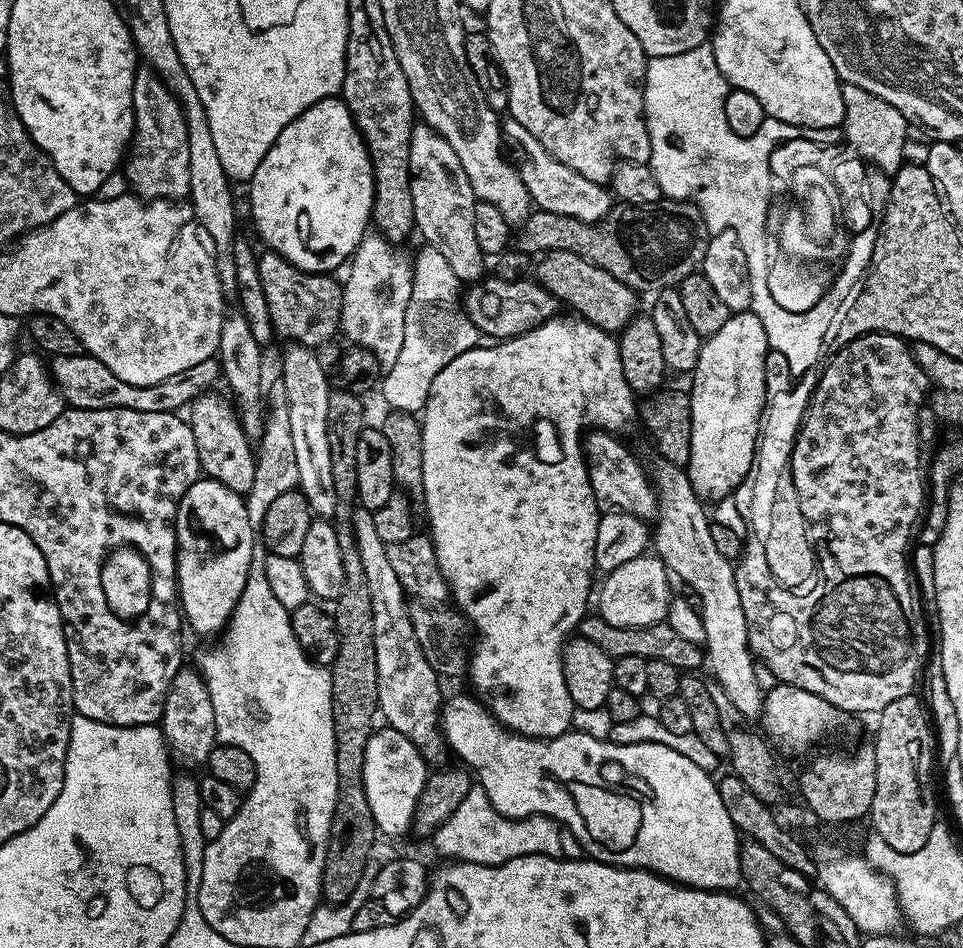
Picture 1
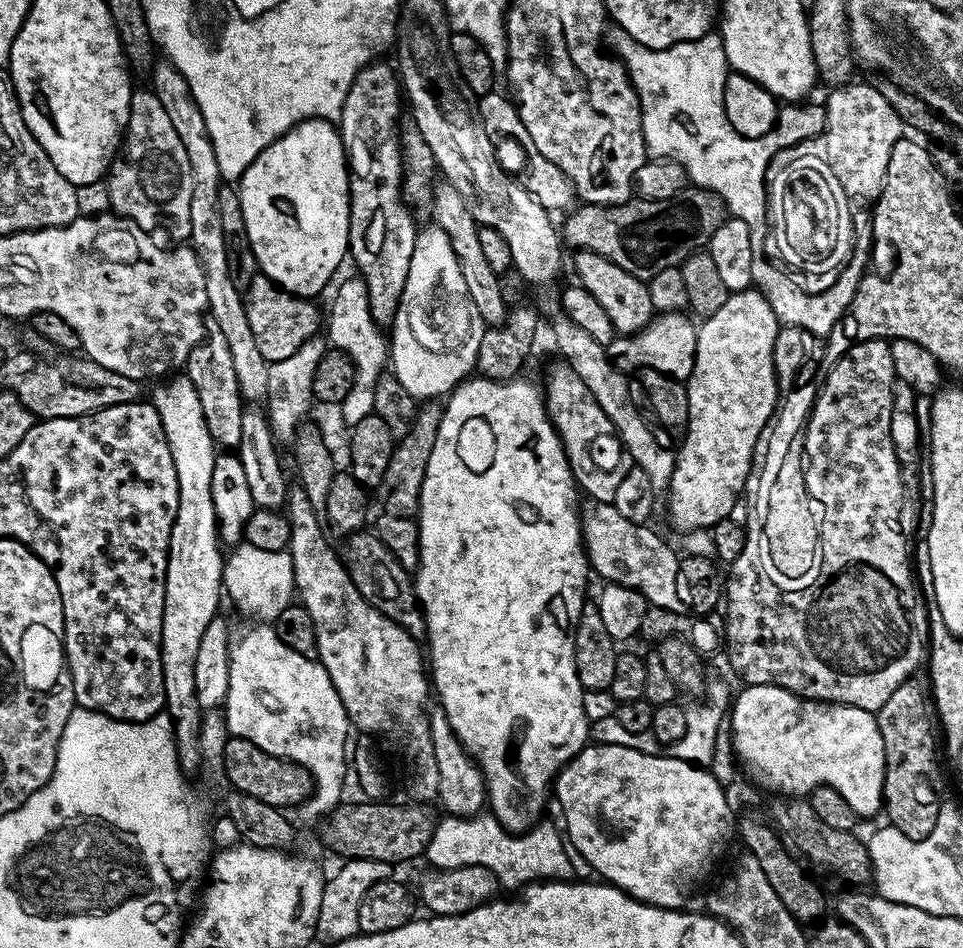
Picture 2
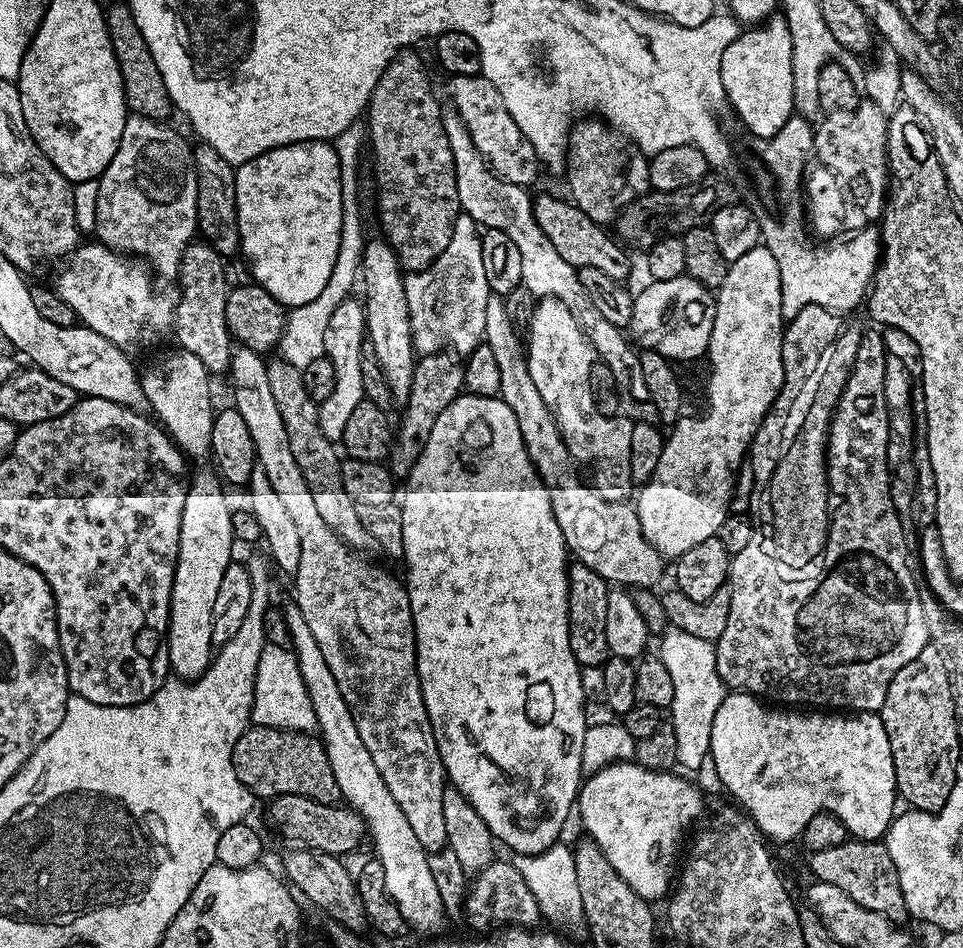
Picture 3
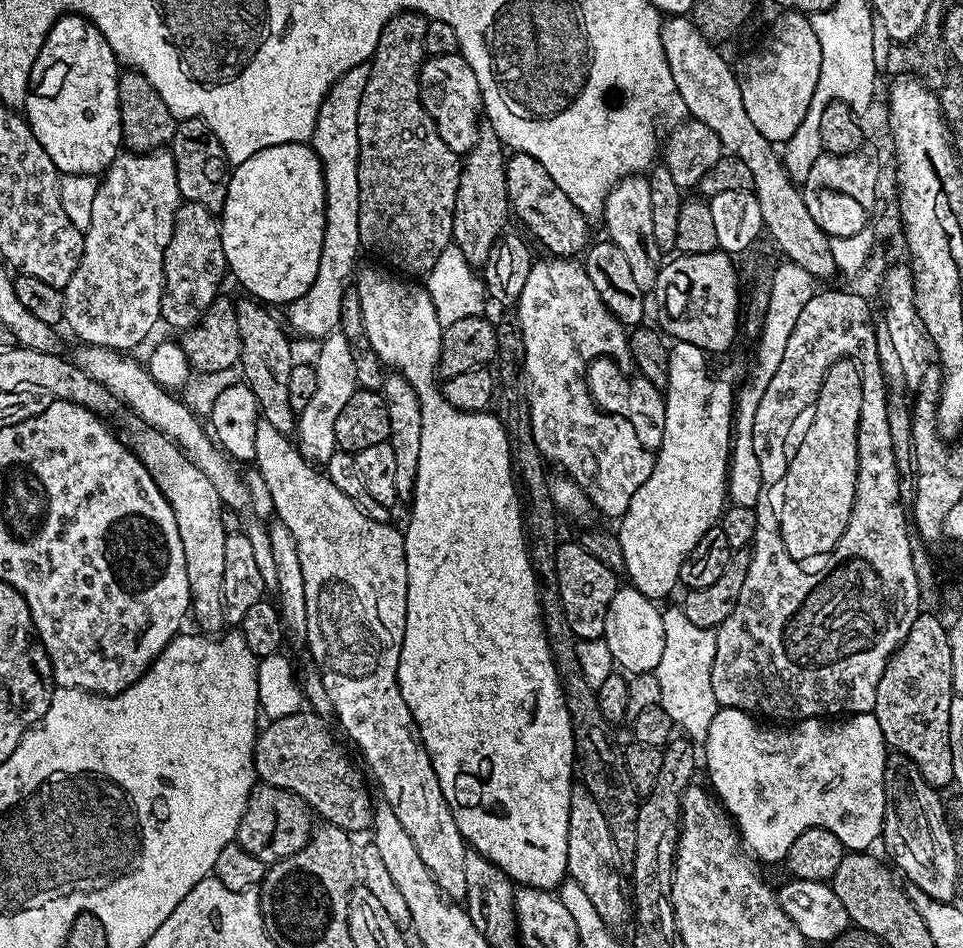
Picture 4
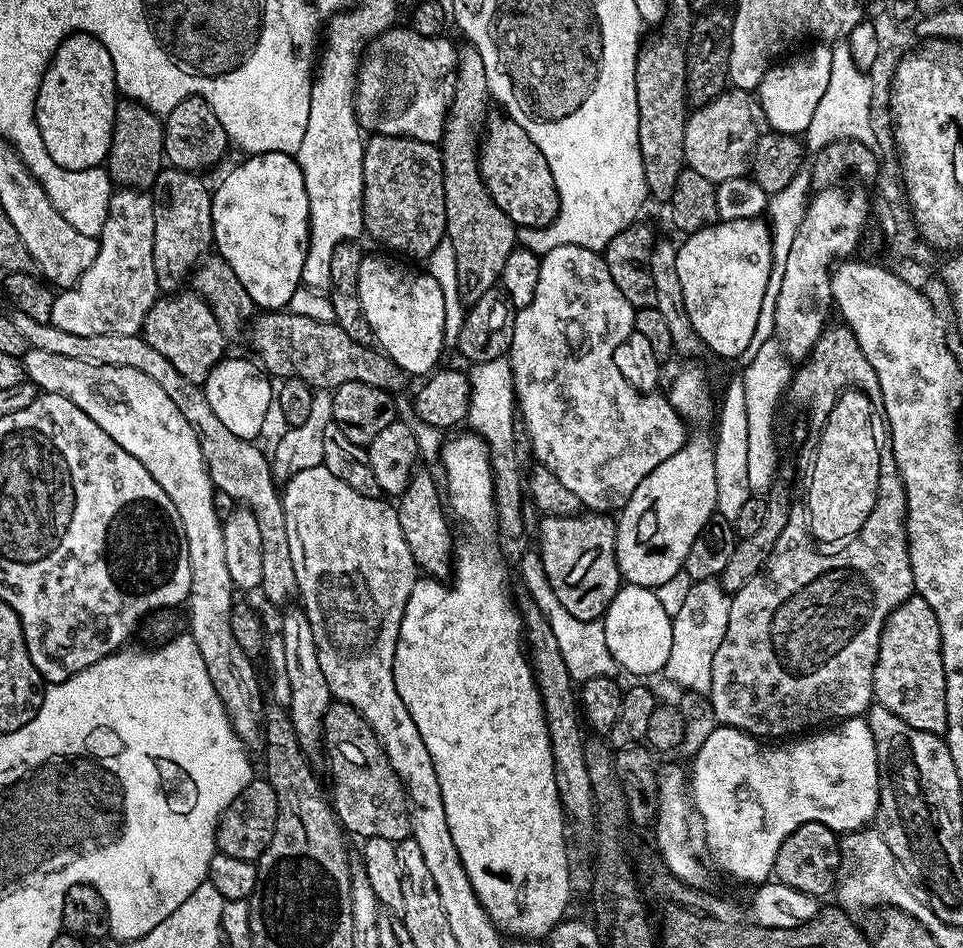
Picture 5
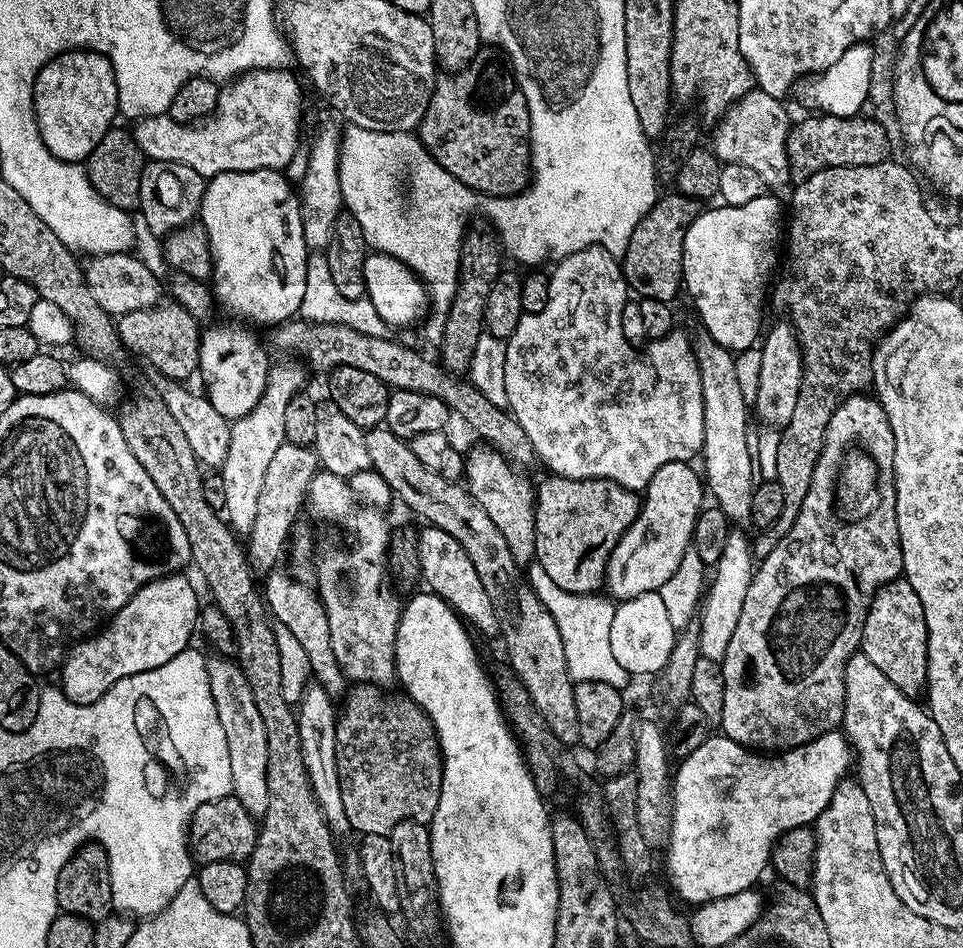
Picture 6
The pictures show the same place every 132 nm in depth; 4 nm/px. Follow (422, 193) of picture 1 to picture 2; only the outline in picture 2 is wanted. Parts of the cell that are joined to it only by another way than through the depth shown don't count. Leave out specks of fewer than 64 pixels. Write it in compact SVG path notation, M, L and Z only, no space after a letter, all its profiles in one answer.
M446 182L437 183L433 190L430 216L434 224L449 235L454 254L461 263L463 280L466 281L471 301L478 306L478 313L484 319L485 325L503 325L505 318L508 317L510 305L502 298L500 276L494 270L490 270L490 266L486 263L482 245L478 243L477 222L470 214L470 210L466 210L466 202L462 202L462 194L458 194L458 190L454 190L454 186Z

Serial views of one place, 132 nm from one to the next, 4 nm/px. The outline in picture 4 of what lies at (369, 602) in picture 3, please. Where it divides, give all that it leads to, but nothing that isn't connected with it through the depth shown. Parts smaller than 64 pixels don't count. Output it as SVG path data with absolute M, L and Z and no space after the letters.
M261 419L254 434L254 454L256 455L255 471L262 474L266 488L270 490L275 515L286 526L286 530L290 530L290 534L294 534L294 542L298 546L298 559L302 561L302 582L306 586L306 626L308 627L306 643L308 643L308 652L312 655L313 662L320 664L318 675L322 686L326 686L326 694L332 703L332 712L334 716L340 719L345 734L356 743L357 750L364 755L364 760L368 763L368 768L372 771L377 786L384 791L383 803L389 804L394 810L394 814L398 814L398 822L402 822L406 834L410 834L423 864L426 865L426 870L430 870L430 874L436 885L440 887L440 891L453 902L463 902L466 898L466 854L468 848L458 830L458 822L454 822L454 814L450 814L450 806L442 794L442 786L438 786L438 774L434 774L434 766L430 762L428 751L424 749L420 732L416 728L416 723L406 706L406 702L402 702L402 694L398 686L398 658L402 654L402 638L406 634L406 594L408 593L408 567L406 566L404 533L399 527L395 528L392 522L375 520L367 516L338 486L334 486L334 482L330 482L328 475L321 469L319 472L316 469L319 467L313 466L302 455L299 448L285 433L274 430L274 426L270 426L270 422L263 419Z

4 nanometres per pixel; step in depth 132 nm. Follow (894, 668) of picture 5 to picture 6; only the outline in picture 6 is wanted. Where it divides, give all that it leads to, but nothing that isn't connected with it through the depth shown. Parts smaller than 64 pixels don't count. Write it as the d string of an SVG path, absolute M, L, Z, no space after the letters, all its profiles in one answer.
M903 578L883 584L876 590L870 610L866 614L866 622L862 626L862 638L859 651L902 694L913 698L919 697L928 687L928 635L926 634L926 614L922 610L922 602L918 602L918 594L914 594L914 586Z

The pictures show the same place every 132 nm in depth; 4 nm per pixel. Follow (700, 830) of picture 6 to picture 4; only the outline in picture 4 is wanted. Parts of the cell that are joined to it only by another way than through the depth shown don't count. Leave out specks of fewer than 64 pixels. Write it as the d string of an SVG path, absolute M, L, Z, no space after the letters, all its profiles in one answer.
M720 708L710 722L708 738L702 745L703 759L708 759L709 781L707 780L707 783L710 785L716 799L723 804L725 810L728 811L728 815L736 823L736 828L740 832L740 839L745 849L757 861L765 860L766 863L772 864L775 860L783 861L787 857L790 846L794 846L794 838L798 838L798 834L802 834L802 830L825 828L830 830L830 834L834 834L844 843L844 847L849 853L867 853L872 848L870 847L871 844L875 840L877 843L881 839L884 831L884 771L886 770L886 758L888 757L889 749L884 743L882 726L878 726L878 718L872 712L858 712L849 715L847 718L801 720L791 726L768 726L772 728L763 728L760 724L763 723L753 716L751 712L743 712L737 708Z

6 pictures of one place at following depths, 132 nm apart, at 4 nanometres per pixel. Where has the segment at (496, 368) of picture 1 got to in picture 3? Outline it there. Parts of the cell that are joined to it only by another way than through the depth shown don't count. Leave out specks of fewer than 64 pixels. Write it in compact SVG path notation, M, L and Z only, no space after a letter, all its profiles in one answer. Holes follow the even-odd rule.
M685 274L662 282L664 308L658 304L633 307L628 325L633 341L645 351L662 354L675 363L700 359L707 353L716 313L715 295ZM461 394L456 397L454 402L450 402L450 406L446 406L446 410L442 410L442 414L438 414L438 422L434 422L434 430L430 430L430 438L426 442L426 450L422 450L418 462L414 462L410 474L403 481L402 495L399 497L398 503L402 510L402 546L404 547L402 564L408 567L406 587L408 589L408 597L410 598L414 634L416 635L418 682L422 690L422 702L426 706L426 714L430 718L434 742L438 746L438 754L444 764L444 774L447 783L451 787L457 788L466 798L466 802L470 802L470 806L474 806L474 810L478 810L478 815L482 818L482 822L486 822L486 826L490 826L492 835L496 837L503 847L505 844L506 847L513 848L513 853L522 856L534 856L539 852L544 852L551 844L557 843L561 839L560 831L563 830L564 823L568 820L568 815L571 812L573 815L574 805L577 803L580 795L582 783L582 773L580 771L582 766L582 744L587 728L590 725L590 718L584 713L586 701L584 691L582 690L582 682L580 681L581 666L570 650L570 634L568 633L568 566L570 563L570 553L568 547L564 544L562 530L558 530L558 522L554 518L554 512L550 506L548 491L544 483L538 478L538 474L526 454L526 446L522 442L522 430L518 430L518 418L514 418L510 406L506 406L504 400L494 396L473 396L471 394Z

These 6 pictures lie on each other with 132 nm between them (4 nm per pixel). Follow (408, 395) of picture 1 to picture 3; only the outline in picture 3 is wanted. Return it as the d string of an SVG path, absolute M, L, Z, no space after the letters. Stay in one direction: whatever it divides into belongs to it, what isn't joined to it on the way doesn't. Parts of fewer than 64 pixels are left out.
M458 218L450 243L423 272L407 273L404 280L412 345L419 355L449 351L467 356L484 338L486 304L491 292L482 263L481 233L476 222Z

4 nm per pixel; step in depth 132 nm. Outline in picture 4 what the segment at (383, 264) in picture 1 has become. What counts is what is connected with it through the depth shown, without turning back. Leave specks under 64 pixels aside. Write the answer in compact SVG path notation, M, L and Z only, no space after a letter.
M334 331L319 341L320 353L314 357L318 386L306 410L298 413L294 443L309 462L327 462L336 451L336 435L334 422L338 422L338 414L342 414L342 406L350 402L350 398L358 391L354 358L350 342L341 332Z

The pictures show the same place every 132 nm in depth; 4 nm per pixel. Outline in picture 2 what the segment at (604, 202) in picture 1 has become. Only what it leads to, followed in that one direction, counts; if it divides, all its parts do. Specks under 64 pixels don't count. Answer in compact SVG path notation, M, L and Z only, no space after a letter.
M493 90L479 97L480 120L486 126L486 134L493 138L505 136L506 139L513 140L524 151L525 168L524 176L522 175L524 189L543 208L549 210L555 210L555 208L571 209L577 199L577 194L570 178L566 174L562 174L562 170L558 170L558 166L554 166L546 158L542 158L542 154L538 154L538 146L534 146L534 138L530 138L530 130L526 130L526 126L522 126L519 108L507 95L505 96L500 93L500 90Z

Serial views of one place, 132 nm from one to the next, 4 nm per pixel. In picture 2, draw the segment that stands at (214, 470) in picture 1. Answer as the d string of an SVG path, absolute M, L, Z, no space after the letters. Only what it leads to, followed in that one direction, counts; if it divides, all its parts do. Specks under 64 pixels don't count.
M211 318L205 319L204 331L207 335L203 342L190 350L186 375L198 392L198 399L202 404L202 418L205 419L210 438L221 449L236 450L239 449L242 438L242 414L246 401L240 394L238 374L234 374L234 362L230 355L230 345L226 342L226 334L222 334L218 322Z

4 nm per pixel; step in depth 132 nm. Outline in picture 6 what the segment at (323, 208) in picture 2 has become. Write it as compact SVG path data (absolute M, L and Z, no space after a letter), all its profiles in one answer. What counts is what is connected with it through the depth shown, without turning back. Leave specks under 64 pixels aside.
M275 168L227 172L211 177L204 189L199 219L206 234L210 234L212 251L210 284L214 289L215 303L219 307L221 304L226 311L233 312L244 320L253 320L256 324L275 326L293 319L302 306L310 249L308 243L304 241L298 192L290 183L289 177Z

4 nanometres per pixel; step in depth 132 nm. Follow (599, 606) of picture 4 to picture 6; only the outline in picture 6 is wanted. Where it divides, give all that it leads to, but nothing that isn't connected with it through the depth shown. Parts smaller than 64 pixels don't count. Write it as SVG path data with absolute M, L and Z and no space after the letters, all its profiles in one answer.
M555 474L545 477L536 488L535 563L550 574L557 586L562 586L562 590L570 594L591 596L599 593L605 587L604 571L608 568L610 554L640 513L641 497L609 480L579 480Z

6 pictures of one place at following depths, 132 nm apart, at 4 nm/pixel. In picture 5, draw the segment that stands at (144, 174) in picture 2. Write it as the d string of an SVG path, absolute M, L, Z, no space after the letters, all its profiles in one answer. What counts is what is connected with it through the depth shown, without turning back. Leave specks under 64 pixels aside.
M120 188L113 191L110 202L108 203L108 213L106 214L106 222L102 226L98 243L100 249L94 258L94 262L89 266L86 278L81 279L80 283L74 288L63 289L59 294L54 295L54 306L52 307L52 319L50 321L54 326L58 326L58 330L66 330L66 334L130 334L137 335L143 329L146 314L156 305L158 299L158 289L156 286L156 271L154 270L154 210L155 203L147 191L137 190L135 188Z

